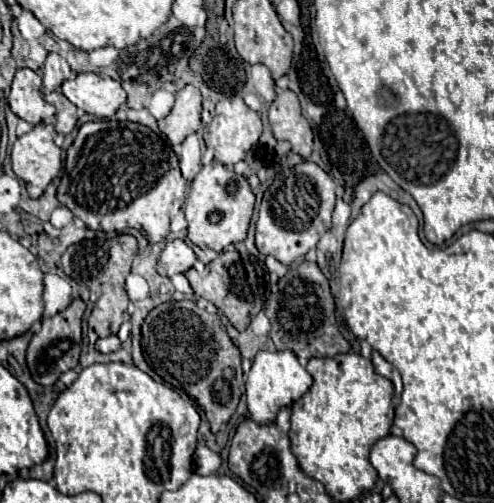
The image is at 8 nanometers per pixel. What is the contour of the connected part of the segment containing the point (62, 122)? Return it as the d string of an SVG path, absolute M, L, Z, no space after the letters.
M49 92L45 94L45 100L57 108L55 130L61 134L69 134L77 124L77 108L61 92Z

